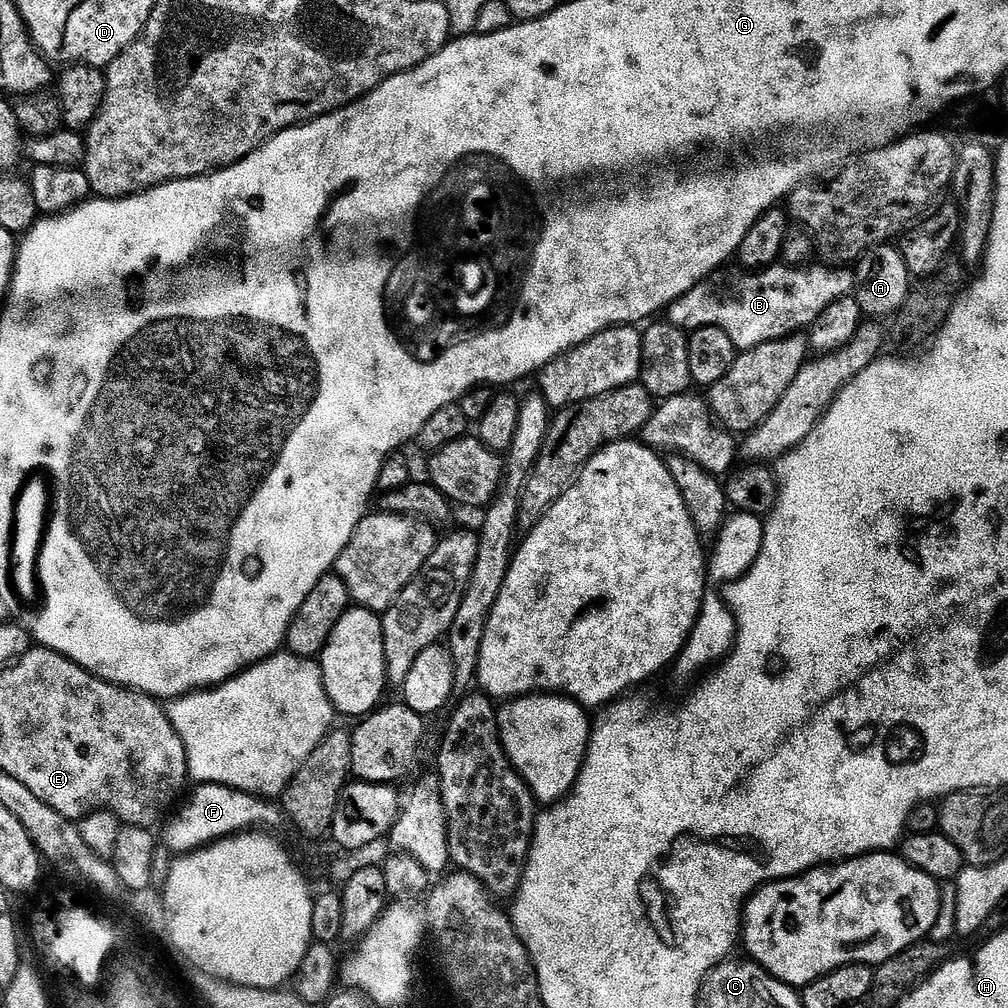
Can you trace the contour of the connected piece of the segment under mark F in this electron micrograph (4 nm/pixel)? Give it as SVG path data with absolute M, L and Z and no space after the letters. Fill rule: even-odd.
M202 784L195 790L197 792L189 798L188 805L163 825L163 847L165 844L175 854L199 852L201 848L207 848L218 840L227 840L229 836L238 836L253 830L272 830L268 828L282 820L281 809L272 805L275 803L259 796L251 796L249 792L239 792L225 784Z

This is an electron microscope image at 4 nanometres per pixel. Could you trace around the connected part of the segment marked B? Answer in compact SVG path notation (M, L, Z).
M773 266L753 274L740 274L744 276L713 274L668 305L667 323L681 330L720 328L738 350L782 340L807 329L843 296L853 295L856 278L851 271L812 267Z

